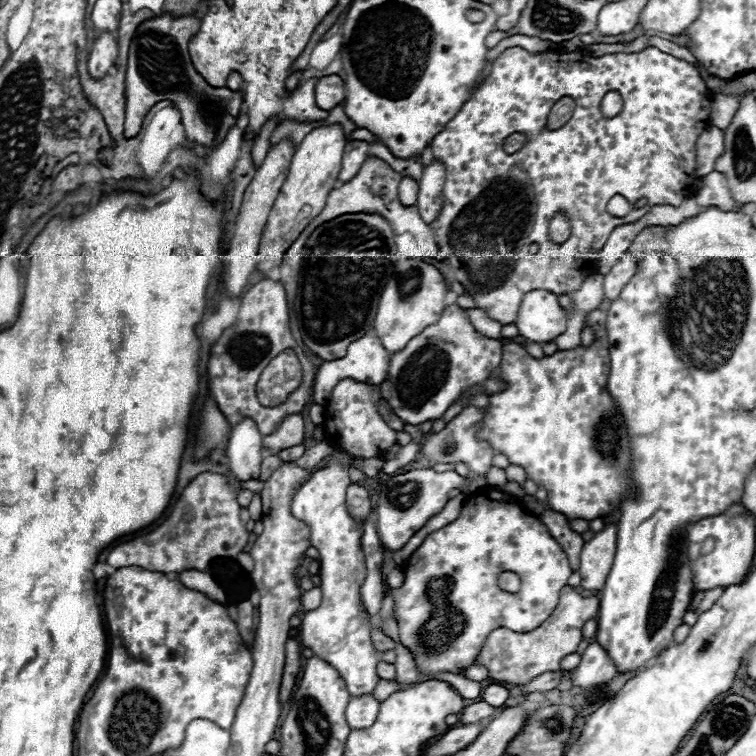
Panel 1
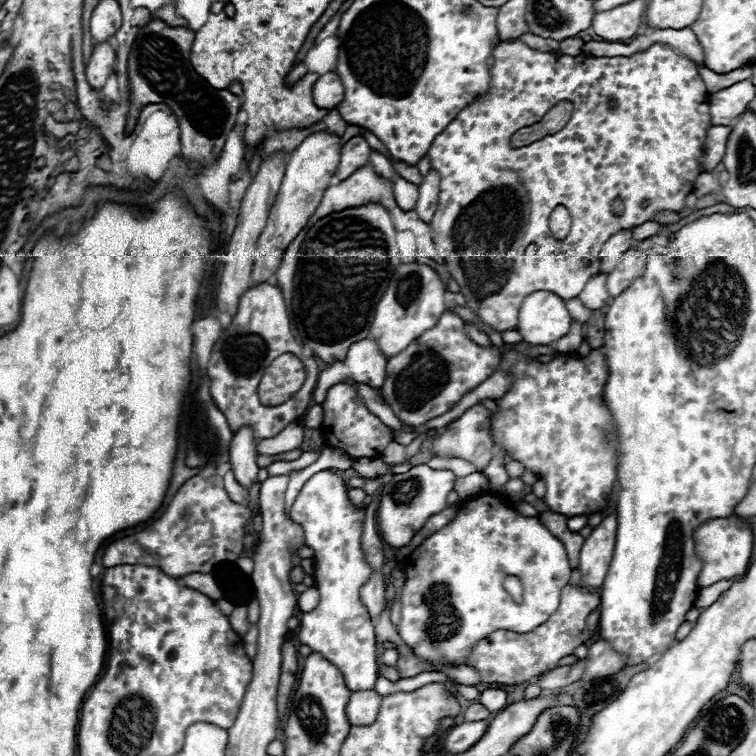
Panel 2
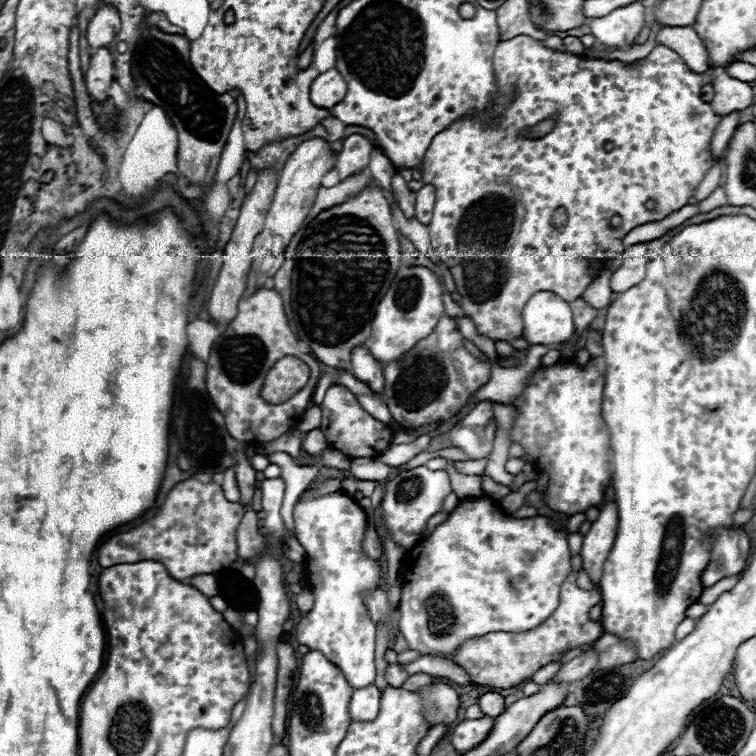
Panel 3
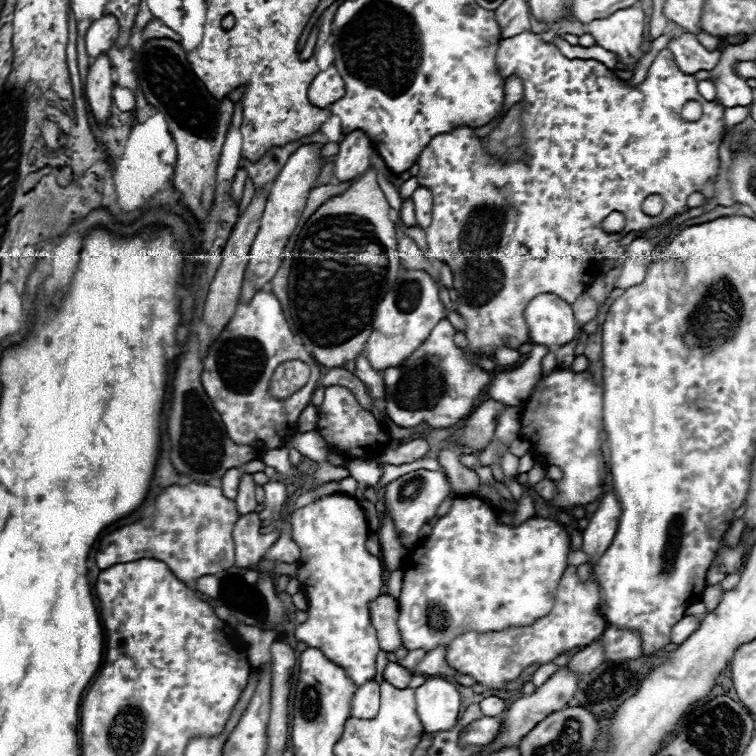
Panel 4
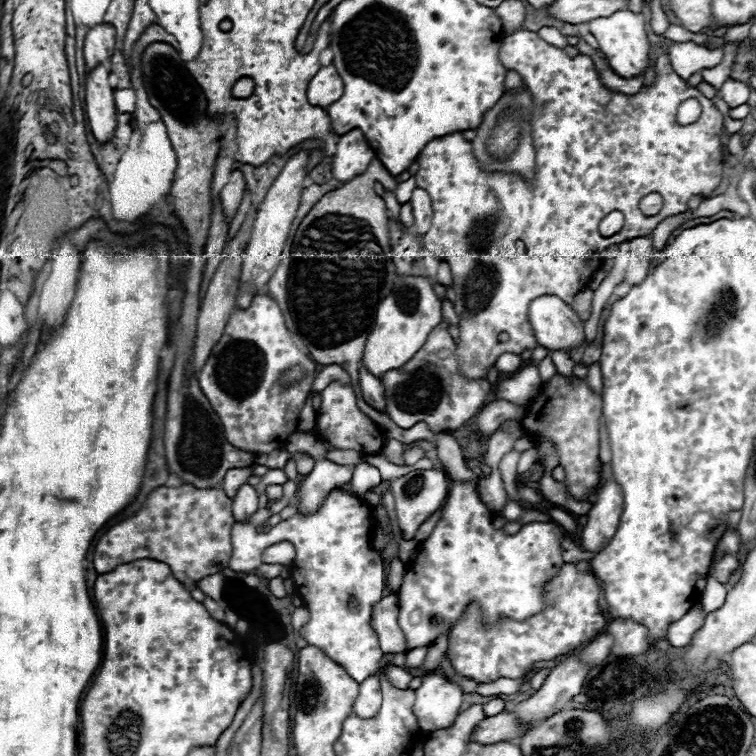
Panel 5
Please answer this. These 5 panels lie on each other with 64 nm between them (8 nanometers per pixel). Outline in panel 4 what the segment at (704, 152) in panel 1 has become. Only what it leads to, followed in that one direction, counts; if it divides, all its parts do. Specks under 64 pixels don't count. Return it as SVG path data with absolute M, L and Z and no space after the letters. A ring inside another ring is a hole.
M740 106L726 108L724 110L724 134L728 128L734 128L734 124L740 124L746 116L748 116L748 110L742 110Z

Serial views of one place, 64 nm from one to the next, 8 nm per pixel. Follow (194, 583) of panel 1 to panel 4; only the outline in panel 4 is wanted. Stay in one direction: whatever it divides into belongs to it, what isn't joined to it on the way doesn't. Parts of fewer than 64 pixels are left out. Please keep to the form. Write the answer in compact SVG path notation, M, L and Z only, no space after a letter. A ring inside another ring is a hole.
M208 574L196 580L196 590L200 590L202 594L206 594L210 598L218 598L220 578L218 576Z

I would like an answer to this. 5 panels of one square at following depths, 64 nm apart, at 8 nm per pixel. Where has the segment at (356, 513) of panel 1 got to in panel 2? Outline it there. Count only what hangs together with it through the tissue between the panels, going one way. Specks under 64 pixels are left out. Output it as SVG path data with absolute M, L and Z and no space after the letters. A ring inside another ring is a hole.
M350 488L350 490L348 490L348 500L352 502L352 506L356 506L356 508L360 508L360 510L366 510L366 504L364 504L366 492L364 492L362 488Z

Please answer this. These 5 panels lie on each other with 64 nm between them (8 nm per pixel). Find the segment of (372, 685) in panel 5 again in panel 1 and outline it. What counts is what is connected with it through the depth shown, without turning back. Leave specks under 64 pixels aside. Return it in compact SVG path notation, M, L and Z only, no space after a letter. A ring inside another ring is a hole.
M372 694L360 696L360 698L352 698L348 708L346 708L346 722L348 722L348 726L352 730L356 730L356 728L370 728L376 722L378 708L380 708L380 702Z

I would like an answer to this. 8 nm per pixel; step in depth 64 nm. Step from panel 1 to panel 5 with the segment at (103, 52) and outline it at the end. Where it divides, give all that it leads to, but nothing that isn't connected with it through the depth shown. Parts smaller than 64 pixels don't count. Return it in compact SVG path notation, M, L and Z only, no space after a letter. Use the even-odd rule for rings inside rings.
M98 64L88 72L86 78L86 116L90 130L96 140L106 142L112 138L116 128L116 106L114 106L114 88L108 82L108 68Z

